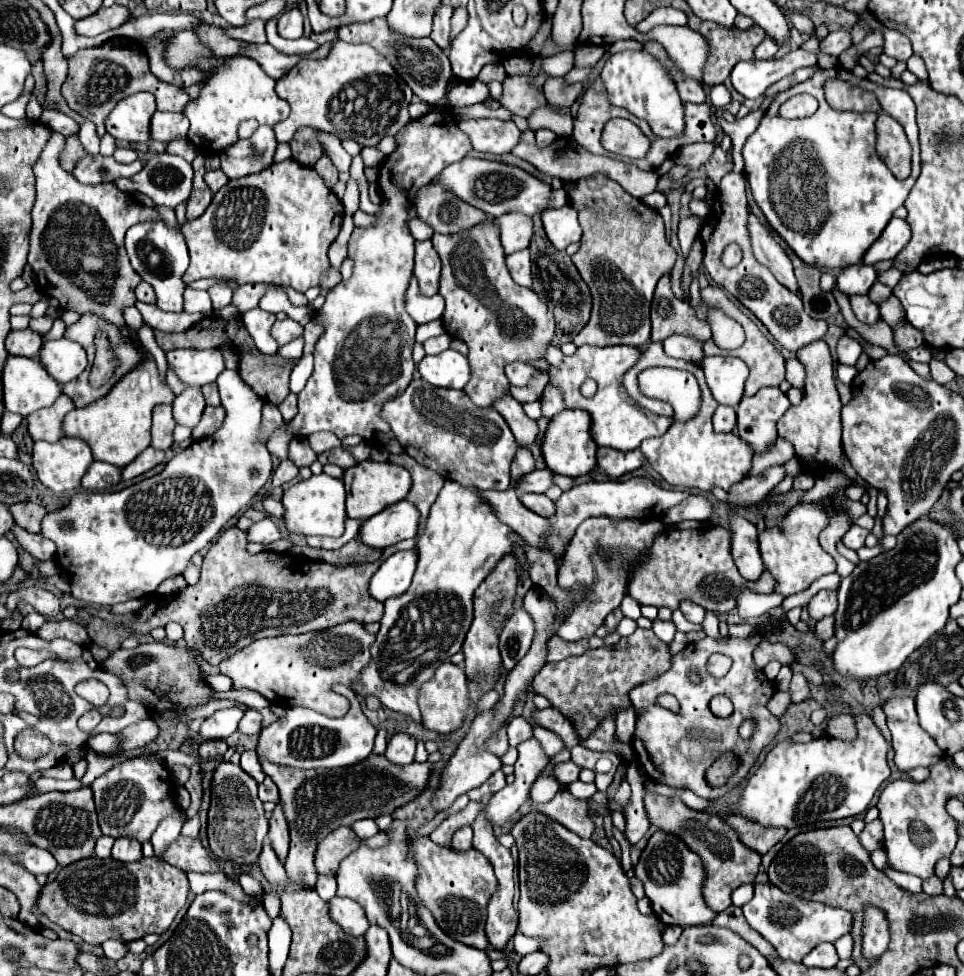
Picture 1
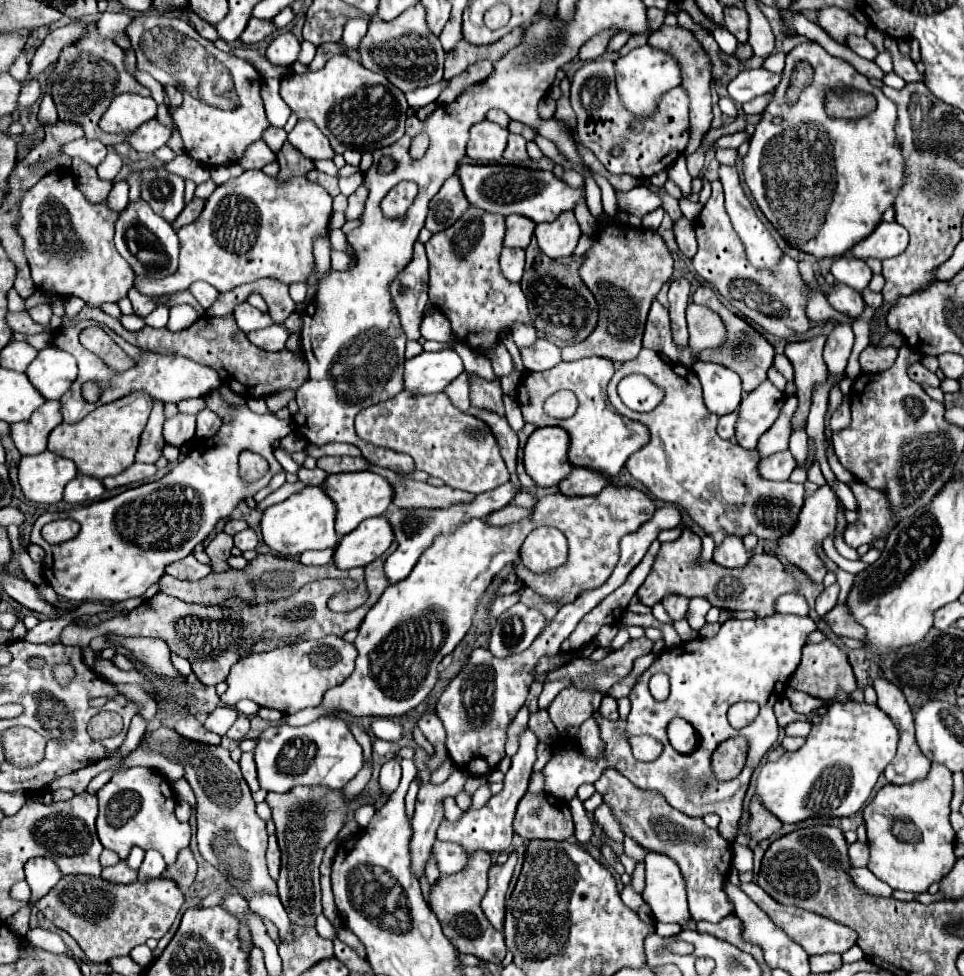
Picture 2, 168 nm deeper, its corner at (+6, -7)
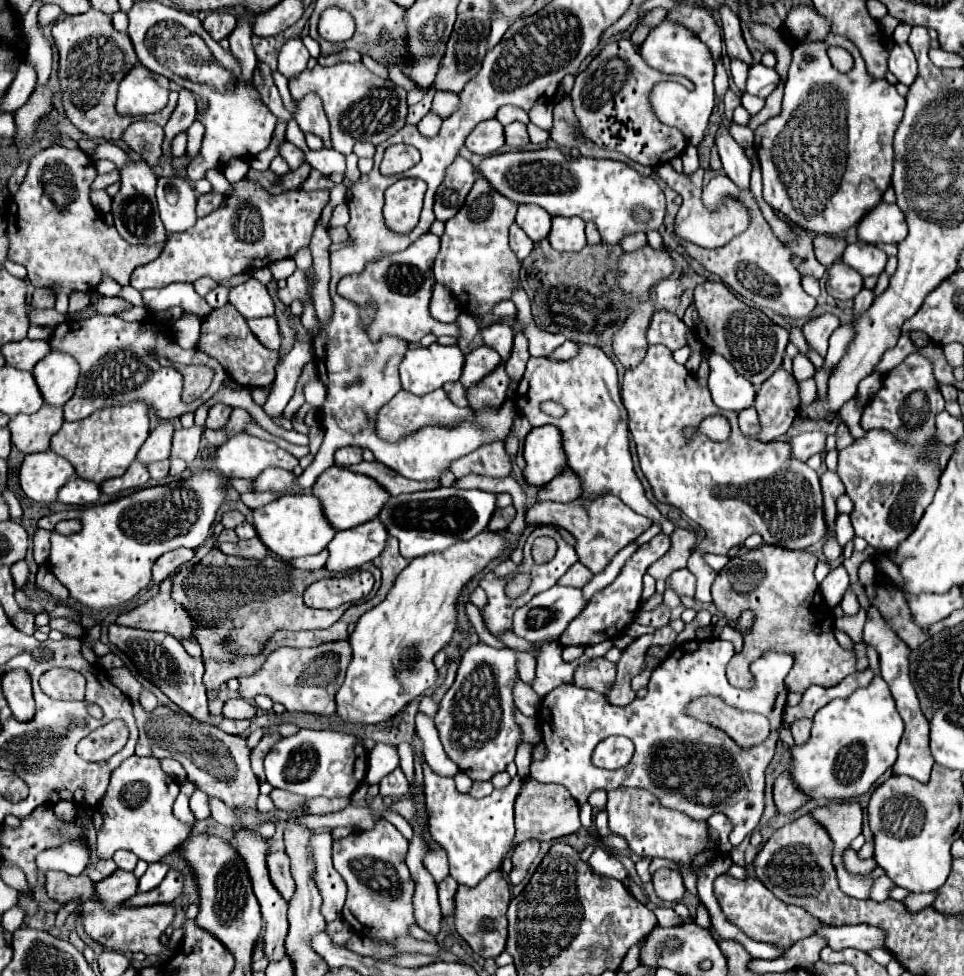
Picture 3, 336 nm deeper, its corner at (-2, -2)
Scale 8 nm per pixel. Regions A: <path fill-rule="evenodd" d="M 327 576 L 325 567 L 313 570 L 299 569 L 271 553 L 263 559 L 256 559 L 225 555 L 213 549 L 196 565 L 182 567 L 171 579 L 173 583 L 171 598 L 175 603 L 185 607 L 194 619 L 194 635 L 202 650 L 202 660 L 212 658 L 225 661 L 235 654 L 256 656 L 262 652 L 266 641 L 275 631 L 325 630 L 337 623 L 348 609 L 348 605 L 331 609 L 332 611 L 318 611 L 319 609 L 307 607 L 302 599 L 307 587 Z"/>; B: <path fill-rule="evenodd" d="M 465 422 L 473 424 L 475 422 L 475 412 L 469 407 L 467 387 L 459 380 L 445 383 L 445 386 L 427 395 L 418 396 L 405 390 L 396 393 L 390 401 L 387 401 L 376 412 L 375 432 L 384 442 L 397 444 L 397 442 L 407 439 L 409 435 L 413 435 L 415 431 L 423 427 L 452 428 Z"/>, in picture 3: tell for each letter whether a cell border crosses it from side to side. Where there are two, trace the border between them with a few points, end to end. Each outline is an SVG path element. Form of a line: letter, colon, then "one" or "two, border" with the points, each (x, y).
A: one
B: two, border (441, 387), (451, 402), (458, 406), (468, 406)

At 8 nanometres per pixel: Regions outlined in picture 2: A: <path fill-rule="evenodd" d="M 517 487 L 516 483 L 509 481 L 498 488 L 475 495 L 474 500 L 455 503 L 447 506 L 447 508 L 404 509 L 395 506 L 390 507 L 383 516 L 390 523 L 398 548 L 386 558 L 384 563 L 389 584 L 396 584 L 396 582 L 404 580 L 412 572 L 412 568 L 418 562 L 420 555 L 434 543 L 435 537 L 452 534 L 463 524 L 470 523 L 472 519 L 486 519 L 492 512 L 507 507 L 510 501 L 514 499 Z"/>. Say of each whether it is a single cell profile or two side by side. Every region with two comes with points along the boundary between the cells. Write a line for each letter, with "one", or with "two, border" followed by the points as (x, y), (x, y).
A: one

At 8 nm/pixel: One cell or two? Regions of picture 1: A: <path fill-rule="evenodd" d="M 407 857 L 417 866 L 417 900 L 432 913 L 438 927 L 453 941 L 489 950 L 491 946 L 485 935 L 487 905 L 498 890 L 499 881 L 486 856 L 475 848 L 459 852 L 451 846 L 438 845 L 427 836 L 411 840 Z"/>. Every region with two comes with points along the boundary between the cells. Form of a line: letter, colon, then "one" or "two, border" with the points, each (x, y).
A: one

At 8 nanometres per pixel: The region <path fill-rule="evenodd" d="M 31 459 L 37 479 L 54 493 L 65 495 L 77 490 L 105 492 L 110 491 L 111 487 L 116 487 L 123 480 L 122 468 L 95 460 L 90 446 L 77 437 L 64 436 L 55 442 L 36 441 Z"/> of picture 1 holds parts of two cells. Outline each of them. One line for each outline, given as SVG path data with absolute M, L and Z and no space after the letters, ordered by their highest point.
M69 436L61 437L59 441L55 442L36 441L33 445L31 459L33 469L35 469L37 479L41 484L44 484L50 492L63 495L81 490L82 477L95 460L92 449L85 444L85 441Z
M94 460L84 477L82 477L81 490L93 492L110 491L123 480L122 468Z

